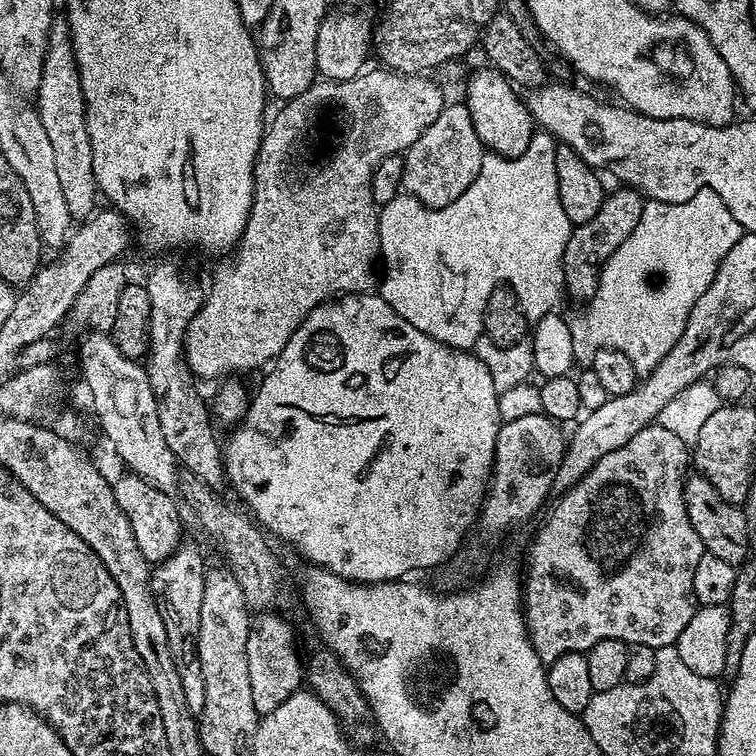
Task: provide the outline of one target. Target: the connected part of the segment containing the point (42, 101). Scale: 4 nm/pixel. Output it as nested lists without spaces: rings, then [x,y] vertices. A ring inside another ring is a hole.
[[[53,19],[50,26],[42,78],[34,93],[34,103],[54,153],[54,167],[58,183],[62,185],[62,195],[66,197],[66,210],[73,221],[83,222],[97,211],[98,189],[94,178],[94,150],[90,150],[90,130],[86,126],[86,102],[67,19]]]

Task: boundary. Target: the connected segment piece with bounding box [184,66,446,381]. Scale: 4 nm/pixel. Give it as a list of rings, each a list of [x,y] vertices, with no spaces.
[[[376,66],[376,69],[365,70],[360,75],[350,78],[349,80],[326,80],[321,79],[319,82],[310,86],[310,90],[306,90],[306,94],[298,94],[298,98],[287,101],[283,105],[284,108],[276,117],[271,117],[270,123],[265,127],[264,137],[260,143],[260,149],[256,155],[256,165],[254,166],[254,194],[252,195],[252,209],[248,215],[248,221],[244,227],[244,233],[240,235],[240,242],[234,249],[234,255],[231,257],[232,269],[229,270],[226,265],[220,264],[216,268],[216,273],[212,276],[212,285],[209,283],[206,288],[206,295],[204,298],[204,304],[200,309],[196,311],[196,315],[193,316],[191,322],[188,323],[188,329],[184,335],[184,357],[188,359],[188,365],[192,371],[192,375],[204,380],[216,380],[221,378],[231,377],[233,374],[240,374],[236,372],[244,372],[247,368],[260,368],[271,365],[272,361],[279,356],[280,351],[286,346],[286,342],[290,342],[290,338],[294,334],[294,330],[298,330],[298,326],[302,326],[302,322],[308,317],[312,311],[319,304],[325,303],[337,296],[347,296],[354,292],[372,292],[378,284],[378,261],[381,259],[380,254],[380,231],[378,230],[378,222],[380,221],[378,215],[378,206],[374,202],[374,198],[370,194],[370,182],[374,178],[374,170],[378,170],[378,162],[382,162],[382,158],[390,158],[391,156],[398,156],[408,151],[410,146],[414,146],[414,142],[418,142],[418,138],[422,138],[422,134],[426,130],[426,126],[430,126],[430,122],[434,122],[434,118],[438,118],[438,114],[446,106],[446,99],[444,100],[444,92],[435,84],[432,80],[427,80],[429,77],[424,74],[405,75],[403,72],[393,72],[383,66]]]

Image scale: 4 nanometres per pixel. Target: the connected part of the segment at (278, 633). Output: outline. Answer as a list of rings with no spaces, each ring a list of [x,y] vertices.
[[[261,615],[248,636],[250,690],[254,697],[254,710],[261,714],[286,702],[290,694],[298,691],[306,676],[305,669],[300,669],[300,656],[296,653],[296,640],[292,637],[292,628],[282,617],[276,615]]]

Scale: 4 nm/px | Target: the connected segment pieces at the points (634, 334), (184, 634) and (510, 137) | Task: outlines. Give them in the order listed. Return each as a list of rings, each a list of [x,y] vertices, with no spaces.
[[[697,188],[691,198],[677,204],[648,200],[634,232],[600,268],[597,292],[587,302],[585,312],[581,316],[571,317],[575,363],[580,366],[591,365],[599,348],[613,348],[622,350],[622,354],[634,362],[637,374],[653,372],[662,358],[674,350],[674,342],[682,338],[690,310],[694,310],[698,298],[702,298],[710,282],[714,282],[722,258],[730,254],[743,235],[744,227],[738,218],[734,218],[734,214],[730,214],[730,210],[726,210],[726,202],[722,202],[713,188]]]
[[[188,542],[181,543],[170,558],[155,565],[152,570],[152,593],[158,602],[158,614],[162,614],[162,622],[166,625],[170,654],[182,681],[186,703],[197,714],[206,702],[206,682],[202,682],[202,662],[198,658],[198,626],[202,622],[205,571],[203,554]]]
[[[484,64],[474,71],[466,84],[464,103],[470,110],[471,121],[484,146],[497,155],[517,157],[529,148],[536,126],[527,103],[516,94],[517,89],[507,76],[492,65]]]

